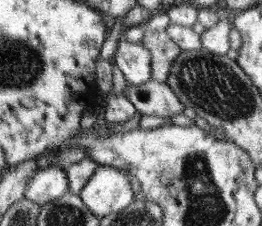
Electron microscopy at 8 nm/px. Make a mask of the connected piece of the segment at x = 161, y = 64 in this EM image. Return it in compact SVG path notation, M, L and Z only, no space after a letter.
M145 28L141 46L151 52L152 78L165 83L171 70L173 61L182 53L182 48L167 35L165 30L151 30Z

